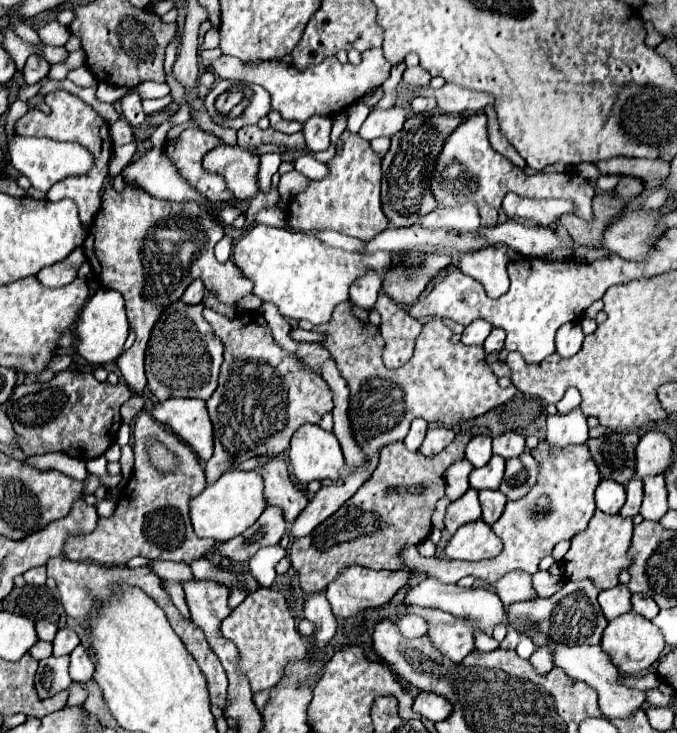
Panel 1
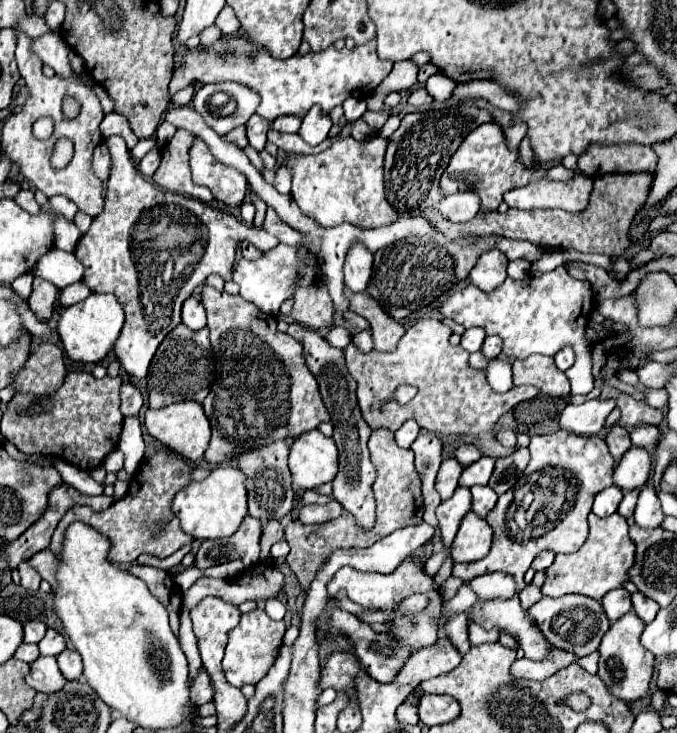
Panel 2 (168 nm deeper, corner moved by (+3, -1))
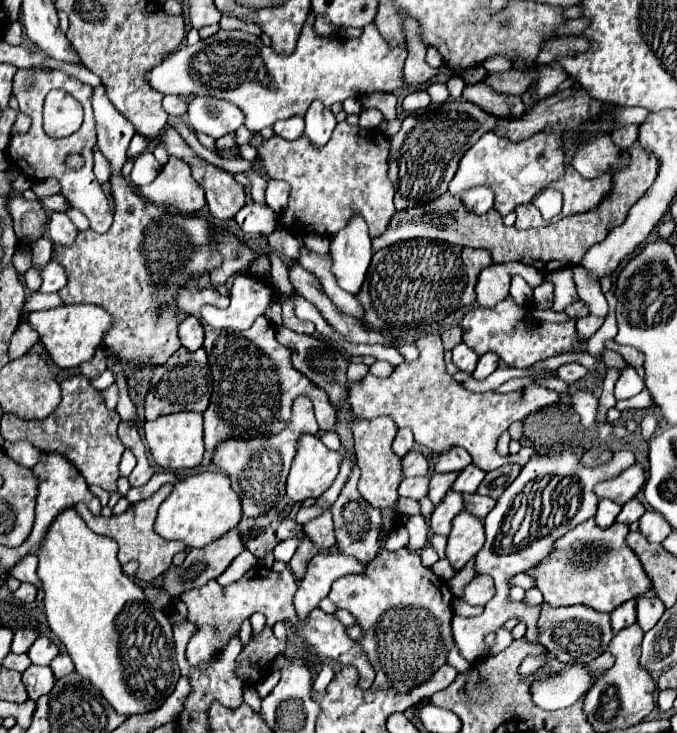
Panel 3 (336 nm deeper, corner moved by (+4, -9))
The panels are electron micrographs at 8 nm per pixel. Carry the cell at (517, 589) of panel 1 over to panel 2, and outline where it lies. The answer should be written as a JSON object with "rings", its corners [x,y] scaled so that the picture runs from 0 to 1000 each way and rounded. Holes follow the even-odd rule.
{"rings":[[[740,780],[705,786],[693,794],[693,799],[708,816],[758,816],[761,813],[758,789],[752,789],[752,783],[740,783]]]}

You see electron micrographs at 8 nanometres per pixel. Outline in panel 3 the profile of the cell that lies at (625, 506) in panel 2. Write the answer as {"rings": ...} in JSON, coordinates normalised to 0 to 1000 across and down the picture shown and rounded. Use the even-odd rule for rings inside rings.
{"rings":[[[934,679],[931,685],[925,685],[925,688],[919,690],[919,698],[913,701],[910,712],[919,712],[919,715],[934,715],[934,712],[939,712],[939,709],[942,709],[951,698],[954,698],[951,688],[948,688],[948,685],[942,685],[939,679]]]}

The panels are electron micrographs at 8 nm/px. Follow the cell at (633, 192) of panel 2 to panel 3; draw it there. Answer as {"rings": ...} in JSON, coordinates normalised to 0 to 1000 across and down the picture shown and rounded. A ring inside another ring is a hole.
{"rings":[[[936,194],[928,207],[934,207],[934,221],[928,226],[922,226],[922,232],[913,232],[907,237],[904,265],[895,267],[892,276],[871,289],[836,295],[836,297],[830,297],[818,306],[801,308],[801,311],[765,314],[759,308],[744,308],[742,295],[733,286],[724,286],[712,295],[700,295],[679,276],[679,270],[659,262],[659,265],[653,265],[653,270],[641,270],[629,281],[588,286],[582,292],[582,297],[576,300],[573,311],[567,314],[567,319],[561,319],[555,327],[549,327],[549,338],[561,341],[561,338],[570,338],[582,330],[603,327],[603,325],[638,325],[638,327],[653,327],[662,333],[677,333],[677,336],[691,336],[691,338],[715,338],[727,347],[730,360],[765,355],[765,357],[795,366],[798,371],[821,371],[830,366],[854,363],[863,344],[869,344],[871,336],[889,330],[904,311],[922,306],[928,286],[951,267],[951,262],[969,246],[972,224],[975,224],[972,216],[966,210],[957,210],[945,199],[945,194]]]}

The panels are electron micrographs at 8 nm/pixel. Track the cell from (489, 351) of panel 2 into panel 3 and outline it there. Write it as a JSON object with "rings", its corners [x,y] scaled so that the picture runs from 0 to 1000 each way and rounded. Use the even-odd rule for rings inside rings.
{"rings":[[[715,483],[712,488],[709,488],[709,494],[706,494],[706,499],[703,499],[703,505],[700,505],[700,516],[703,518],[715,518],[715,516],[721,516],[730,505],[736,502],[736,486],[733,483]]]}

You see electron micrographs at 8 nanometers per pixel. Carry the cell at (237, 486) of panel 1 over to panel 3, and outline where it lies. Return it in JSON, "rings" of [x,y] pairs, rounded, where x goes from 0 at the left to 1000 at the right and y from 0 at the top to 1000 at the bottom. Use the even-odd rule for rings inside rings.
{"rings":[[[295,644],[257,660],[254,674],[233,696],[227,723],[245,737],[269,737],[278,748],[301,748],[304,742],[343,723],[355,707],[355,679],[340,666],[340,655],[325,644]]]}

